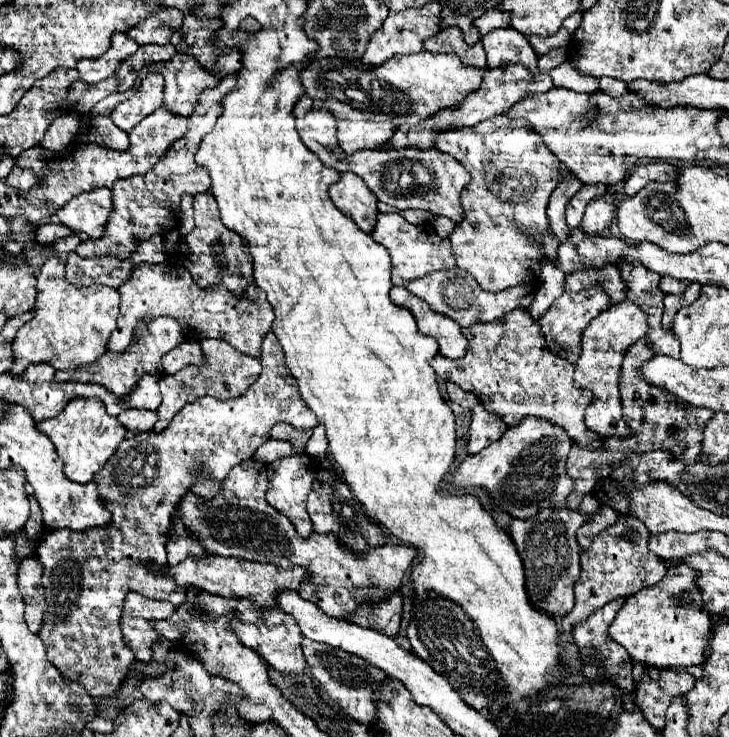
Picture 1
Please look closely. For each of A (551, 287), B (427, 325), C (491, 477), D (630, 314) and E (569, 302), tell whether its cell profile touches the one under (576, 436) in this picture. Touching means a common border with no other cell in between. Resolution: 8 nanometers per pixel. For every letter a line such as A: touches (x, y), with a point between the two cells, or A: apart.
A: touches (531, 316)
B: touches (465, 349)
C: touches (546, 421)
D: touches (586, 408)
E: touches (548, 348)

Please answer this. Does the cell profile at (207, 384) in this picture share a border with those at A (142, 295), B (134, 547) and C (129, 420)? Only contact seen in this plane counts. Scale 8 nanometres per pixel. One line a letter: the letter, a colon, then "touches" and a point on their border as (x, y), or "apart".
A: touches (231, 345)
B: touches (195, 401)
C: touches (156, 420)

